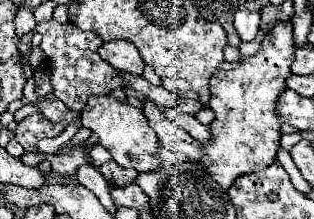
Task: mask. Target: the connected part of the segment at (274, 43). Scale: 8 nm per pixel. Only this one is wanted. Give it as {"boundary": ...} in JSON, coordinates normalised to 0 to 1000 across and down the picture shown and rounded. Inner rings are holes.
{"boundary":[[[882,100],[869,146],[844,164],[818,256],[768,283],[729,329],[685,329],[672,347],[666,493],[685,511],[685,548],[666,566],[672,639],[640,658],[646,731],[634,758],[646,758],[710,868],[723,868],[748,813],[844,776],[882,731],[895,548],[876,521],[876,466],[908,411],[908,356],[927,338],[933,247],[939,183],[927,100]]]}

